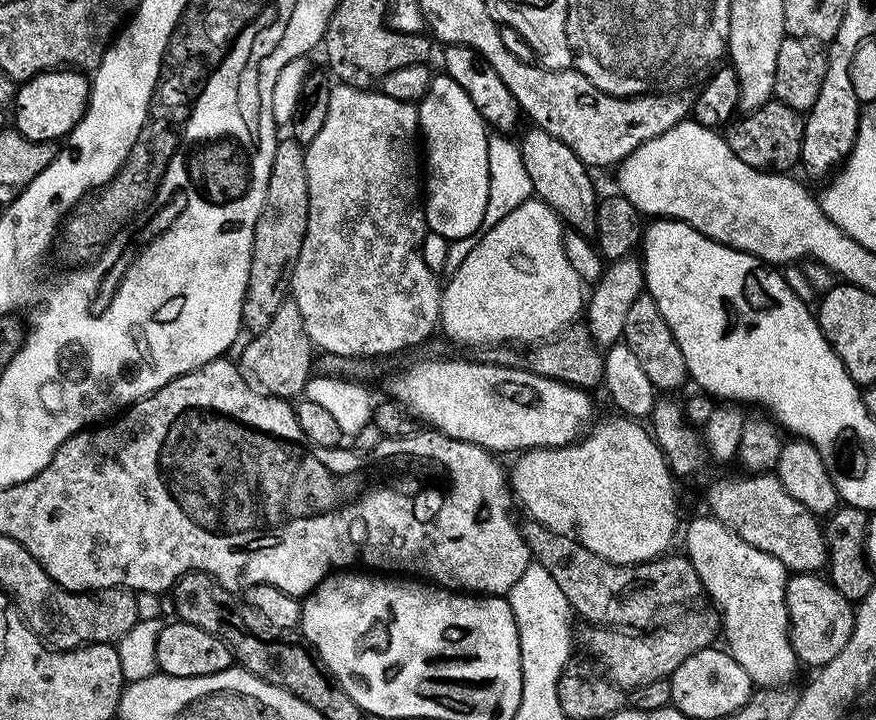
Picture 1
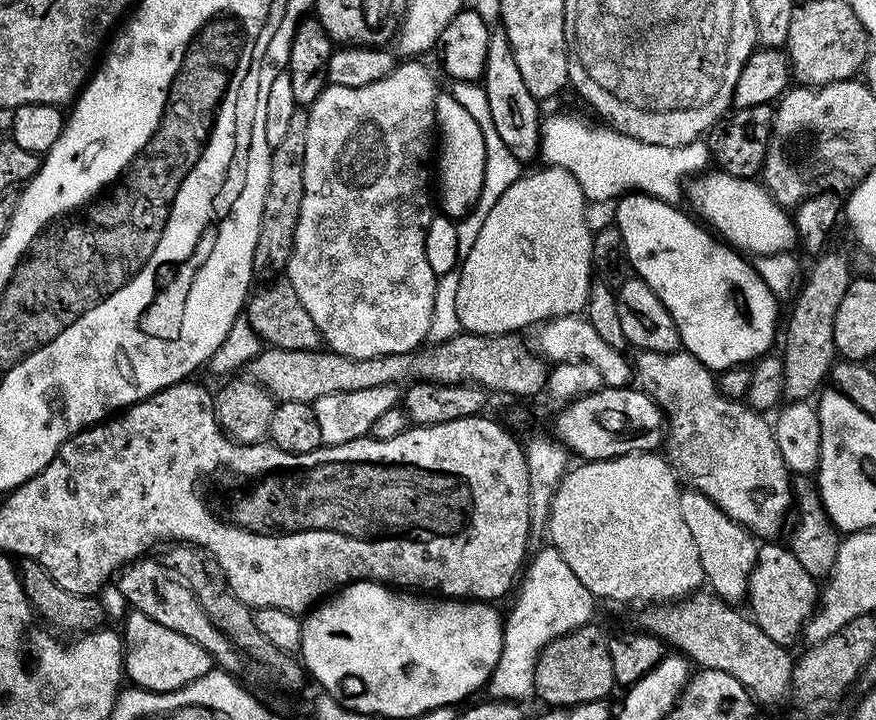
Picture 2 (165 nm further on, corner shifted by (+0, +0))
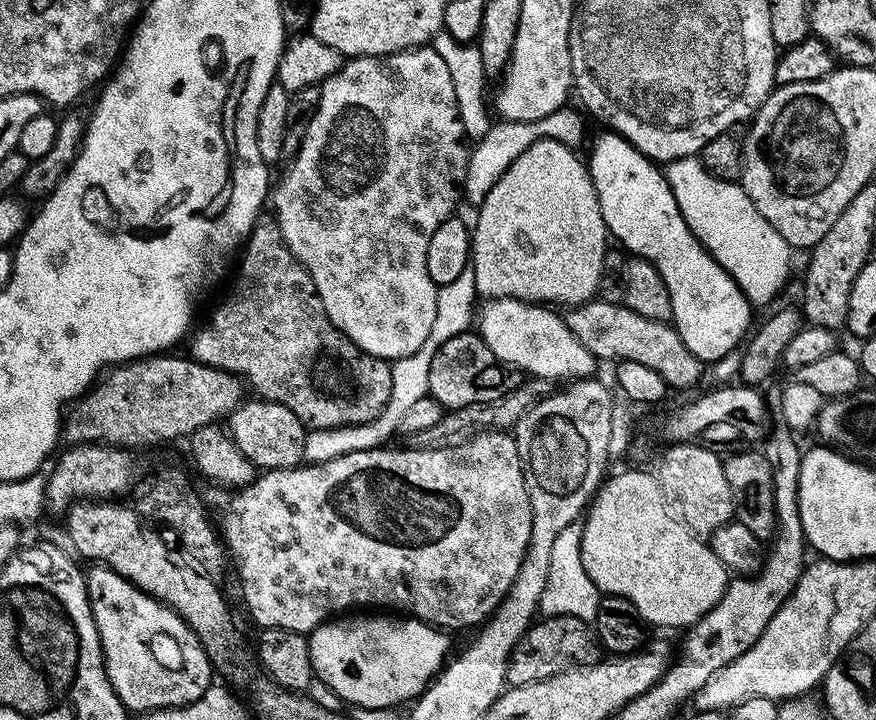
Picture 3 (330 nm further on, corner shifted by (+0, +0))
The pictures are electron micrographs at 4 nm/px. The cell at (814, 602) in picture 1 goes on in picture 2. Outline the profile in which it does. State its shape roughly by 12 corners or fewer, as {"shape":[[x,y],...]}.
{"shape":[[764,542],[748,579],[750,615],[792,646],[818,607],[817,577]]}

